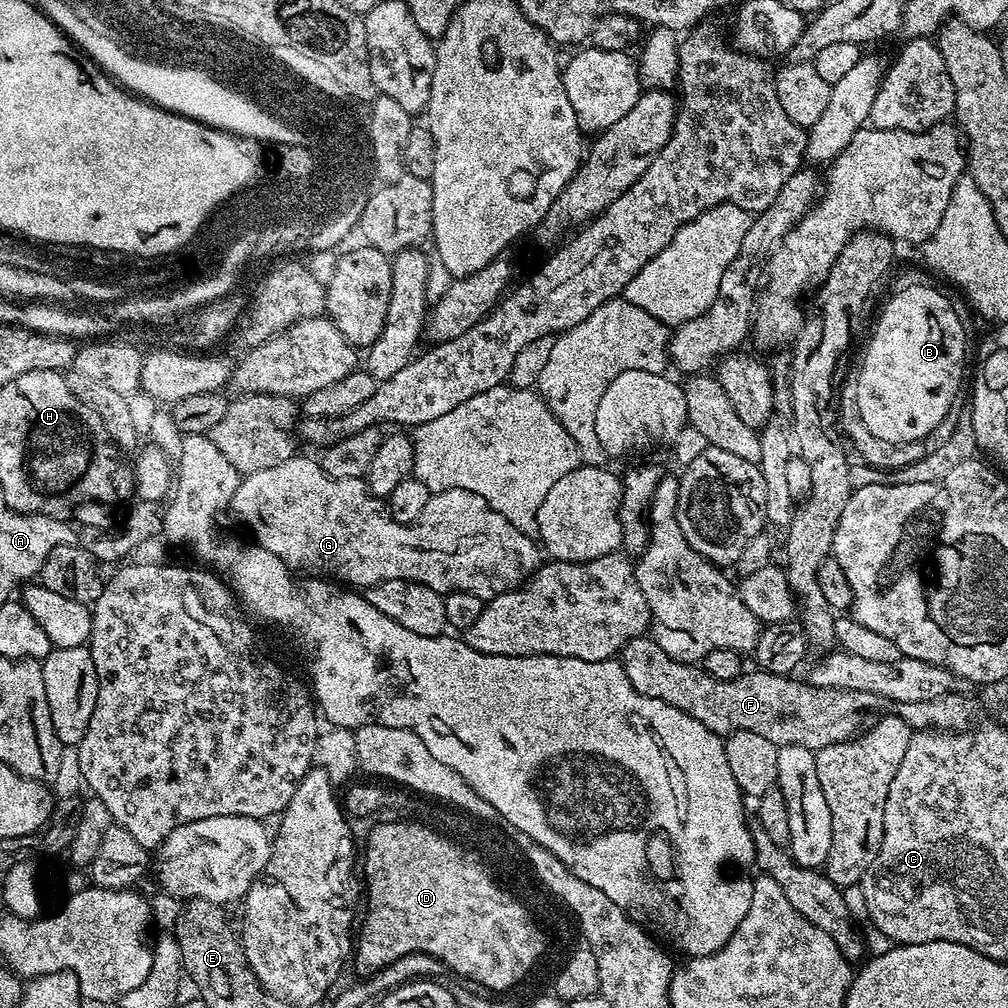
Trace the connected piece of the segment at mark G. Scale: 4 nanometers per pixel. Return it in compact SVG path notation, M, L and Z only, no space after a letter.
M303 454L291 456L278 466L270 466L270 470L258 470L244 476L230 508L252 531L256 539L253 541L289 568L312 578L345 580L340 582L360 590L367 590L387 580L409 580L422 582L422 586L430 586L430 590L441 594L465 592L487 602L498 594L521 587L542 563L542 552L537 541L529 533L515 528L505 516L498 514L498 510L489 506L486 498L474 494L472 490L447 488L445 492L435 493L416 521L399 524L388 516L387 503L381 497L372 495L363 479L335 480L326 474L326 470L322 470L319 459L312 457L311 460Z

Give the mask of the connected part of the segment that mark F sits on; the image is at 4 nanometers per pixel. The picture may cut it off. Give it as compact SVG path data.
M648 634L630 638L622 653L622 663L630 678L630 686L634 686L638 694L646 694L646 698L658 698L666 702L666 706L674 706L674 710L690 714L690 718L702 722L706 730L716 733L721 738L727 737L729 732L750 730L754 734L759 734L761 738L766 738L766 742L774 742L778 746L781 744L806 746L817 753L826 746L834 746L843 740L853 739L865 731L866 725L877 715L878 697L862 690L815 688L803 679L800 681L792 676L779 676L759 670L745 671L733 680L719 680L706 674L703 667L670 658L670 654L666 654L666 650L662 650L662 646L658 646L658 642Z

